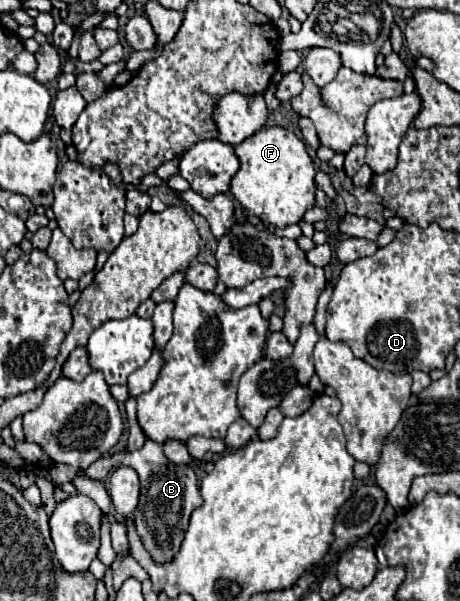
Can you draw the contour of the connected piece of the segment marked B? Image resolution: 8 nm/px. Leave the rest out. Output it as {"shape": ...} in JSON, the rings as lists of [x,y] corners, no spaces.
{"shape":[[[146,437],[142,449],[138,451],[122,451],[110,457],[100,457],[96,463],[92,463],[86,473],[92,479],[103,481],[111,468],[128,466],[136,469],[140,477],[140,501],[132,515],[138,535],[142,537],[142,543],[150,551],[150,555],[158,561],[170,561],[172,555],[180,549],[182,537],[188,529],[188,519],[196,507],[202,505],[202,497],[198,491],[198,477],[190,465],[176,465],[172,463],[164,453],[162,447],[156,441],[150,441]]]}

